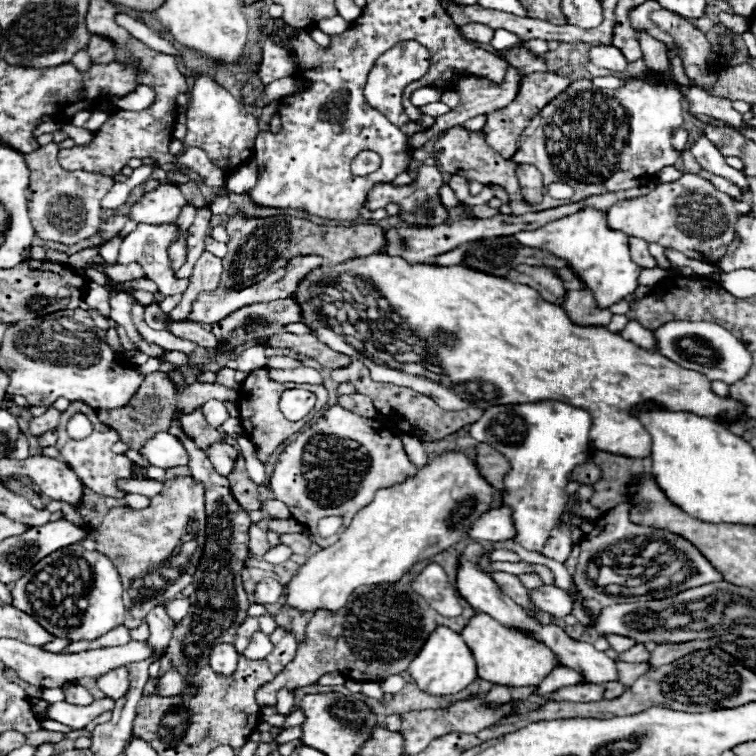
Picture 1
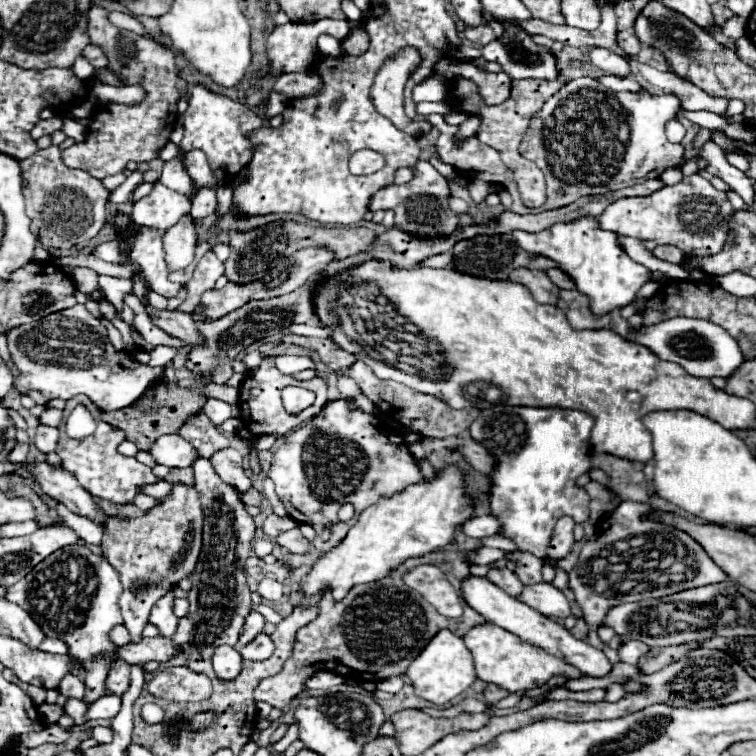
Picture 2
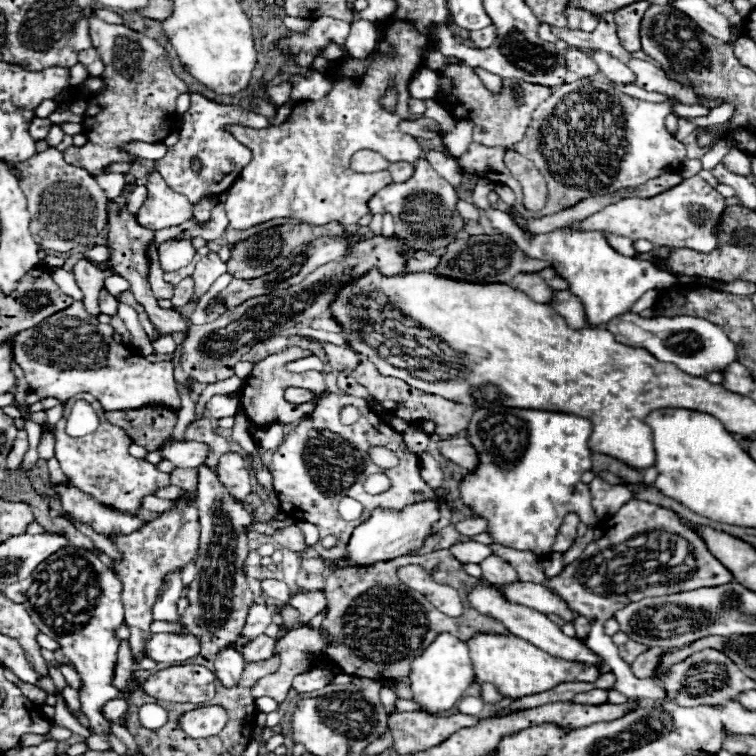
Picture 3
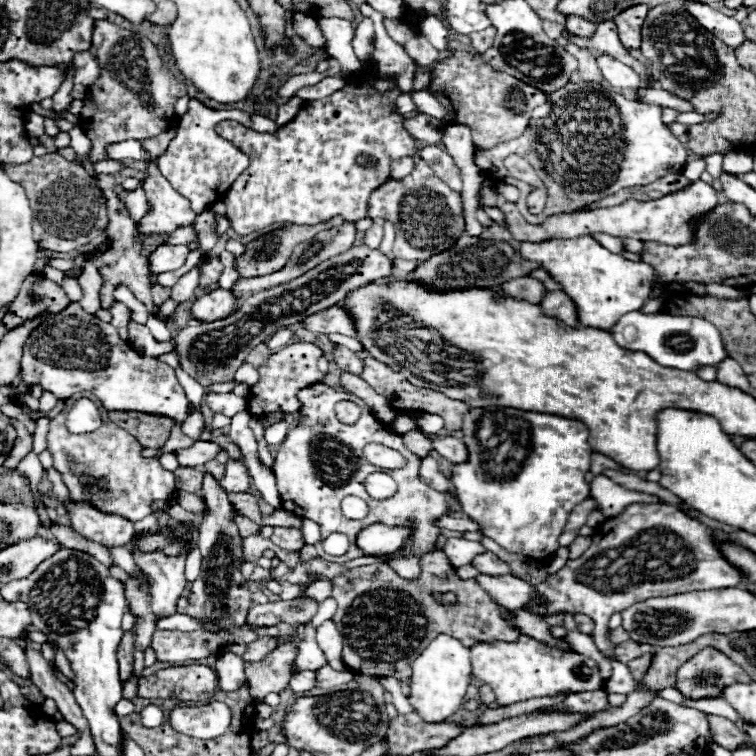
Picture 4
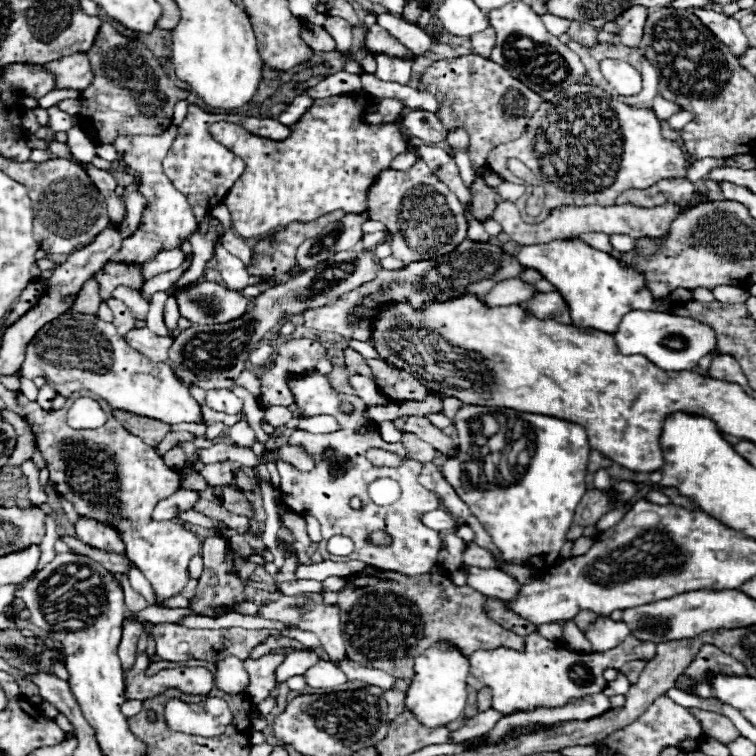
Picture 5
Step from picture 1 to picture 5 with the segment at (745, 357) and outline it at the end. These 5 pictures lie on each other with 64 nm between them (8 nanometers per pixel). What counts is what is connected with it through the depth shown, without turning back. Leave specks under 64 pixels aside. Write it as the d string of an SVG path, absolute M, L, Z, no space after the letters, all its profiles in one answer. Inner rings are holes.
M632 310L630 314L624 314L618 330L612 336L622 354L642 354L662 370L692 370L702 356L710 352L718 354L716 334L710 326L694 318L672 316L666 312Z

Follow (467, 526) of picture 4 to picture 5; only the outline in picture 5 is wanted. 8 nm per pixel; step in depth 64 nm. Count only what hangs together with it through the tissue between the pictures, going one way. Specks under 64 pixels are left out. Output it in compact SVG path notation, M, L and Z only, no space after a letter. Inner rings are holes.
M442 508L424 514L422 520L424 520L426 526L430 526L430 528L434 528L434 530L448 530L448 528L458 528L460 524L464 524L464 522L456 520L454 516L450 516L450 514L448 514L446 510L442 510Z

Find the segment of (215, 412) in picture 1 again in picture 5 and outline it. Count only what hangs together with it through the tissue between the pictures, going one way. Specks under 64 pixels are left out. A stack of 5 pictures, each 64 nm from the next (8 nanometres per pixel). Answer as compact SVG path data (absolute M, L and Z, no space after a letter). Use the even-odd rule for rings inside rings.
M218 388L218 390L208 390L208 396L206 396L206 404L210 410L214 412L222 412L222 414L240 414L242 412L242 400L236 398L232 394L232 390L228 388Z

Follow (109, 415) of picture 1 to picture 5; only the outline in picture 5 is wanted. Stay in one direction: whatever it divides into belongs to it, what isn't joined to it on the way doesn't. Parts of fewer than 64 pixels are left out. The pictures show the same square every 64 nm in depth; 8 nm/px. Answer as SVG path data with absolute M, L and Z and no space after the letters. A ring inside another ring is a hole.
M114 410L112 416L118 418L118 422L122 422L122 426L126 430L130 430L134 436L140 436L148 446L158 446L162 442L162 438L170 432L170 424L158 422L152 418L142 418L138 414Z

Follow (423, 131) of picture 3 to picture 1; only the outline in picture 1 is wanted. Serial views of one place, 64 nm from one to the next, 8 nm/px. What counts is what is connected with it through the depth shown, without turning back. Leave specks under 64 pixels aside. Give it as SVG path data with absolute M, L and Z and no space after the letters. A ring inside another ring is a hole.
M400 42L398 46L390 48L386 54L382 54L378 58L378 62L374 64L374 68L370 70L368 78L366 78L366 86L364 86L364 98L370 106L374 106L380 114L384 114L390 122L394 122L394 126L398 126L404 134L414 134L424 130L420 124L408 120L408 116L404 114L402 108L402 90L408 82L422 78L428 72L430 66L430 52L418 44L418 42Z

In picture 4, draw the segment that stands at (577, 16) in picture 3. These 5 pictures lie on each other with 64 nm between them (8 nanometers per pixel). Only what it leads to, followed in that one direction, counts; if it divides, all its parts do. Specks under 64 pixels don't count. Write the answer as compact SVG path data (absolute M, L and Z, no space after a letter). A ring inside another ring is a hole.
M568 16L566 30L570 30L572 34L578 34L578 36L590 36L596 32L596 26L594 26L594 22L586 22L586 18Z

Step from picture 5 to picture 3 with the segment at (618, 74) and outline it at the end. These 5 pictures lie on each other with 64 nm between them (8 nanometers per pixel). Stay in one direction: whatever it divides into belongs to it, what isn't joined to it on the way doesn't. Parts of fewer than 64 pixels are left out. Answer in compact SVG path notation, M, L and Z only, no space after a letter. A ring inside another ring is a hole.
M602 50L592 52L592 60L596 62L598 70L600 70L608 80L612 80L612 82L616 82L616 84L628 84L628 82L634 82L634 80L636 80L634 72L632 72L626 64L622 64L618 58L614 58L614 56L610 56L610 54L602 52Z

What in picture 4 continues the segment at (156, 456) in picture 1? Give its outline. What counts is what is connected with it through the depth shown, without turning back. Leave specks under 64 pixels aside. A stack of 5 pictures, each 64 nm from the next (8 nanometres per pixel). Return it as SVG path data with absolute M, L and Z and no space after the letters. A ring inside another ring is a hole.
M194 442L190 448L174 450L176 460L184 468L202 468L208 460L212 460L218 454L220 446L214 442Z

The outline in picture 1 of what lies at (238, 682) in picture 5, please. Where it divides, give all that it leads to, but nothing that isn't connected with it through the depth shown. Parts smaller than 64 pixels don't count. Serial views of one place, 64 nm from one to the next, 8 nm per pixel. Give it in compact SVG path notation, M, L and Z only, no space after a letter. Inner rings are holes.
M218 644L210 650L210 666L218 674L232 674L238 664L238 652L232 644Z

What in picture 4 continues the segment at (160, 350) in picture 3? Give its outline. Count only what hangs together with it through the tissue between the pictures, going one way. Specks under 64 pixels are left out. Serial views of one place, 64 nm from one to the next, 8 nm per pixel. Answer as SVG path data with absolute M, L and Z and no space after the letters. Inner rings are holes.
M150 316L146 326L150 328L152 336L154 336L158 342L172 342L172 334L170 334L170 330L168 330L158 318L152 318L152 316Z

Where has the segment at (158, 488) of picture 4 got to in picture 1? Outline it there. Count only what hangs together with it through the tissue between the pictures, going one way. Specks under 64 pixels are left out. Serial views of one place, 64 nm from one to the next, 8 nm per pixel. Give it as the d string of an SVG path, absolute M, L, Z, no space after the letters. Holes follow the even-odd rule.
M72 402L70 408L62 412L62 418L60 418L60 424L58 424L56 432L58 432L56 448L60 450L62 460L78 474L78 478L82 480L84 486L88 486L88 488L92 488L94 492L104 494L104 496L116 496L116 498L126 496L124 492L120 492L120 490L116 488L116 480L118 480L118 478L132 478L132 476L130 476L130 464L132 464L132 460L128 460L126 456L114 454L114 452L110 450L112 444L118 442L120 438L118 438L118 434L116 434L112 428L104 426L104 424L96 418L96 410L94 410L94 408L86 406L84 402ZM78 412L82 412L82 414L92 422L92 434L90 434L88 438L82 438L82 440L74 440L74 438L70 438L68 432L66 432L68 420L70 420L74 414L78 414Z

